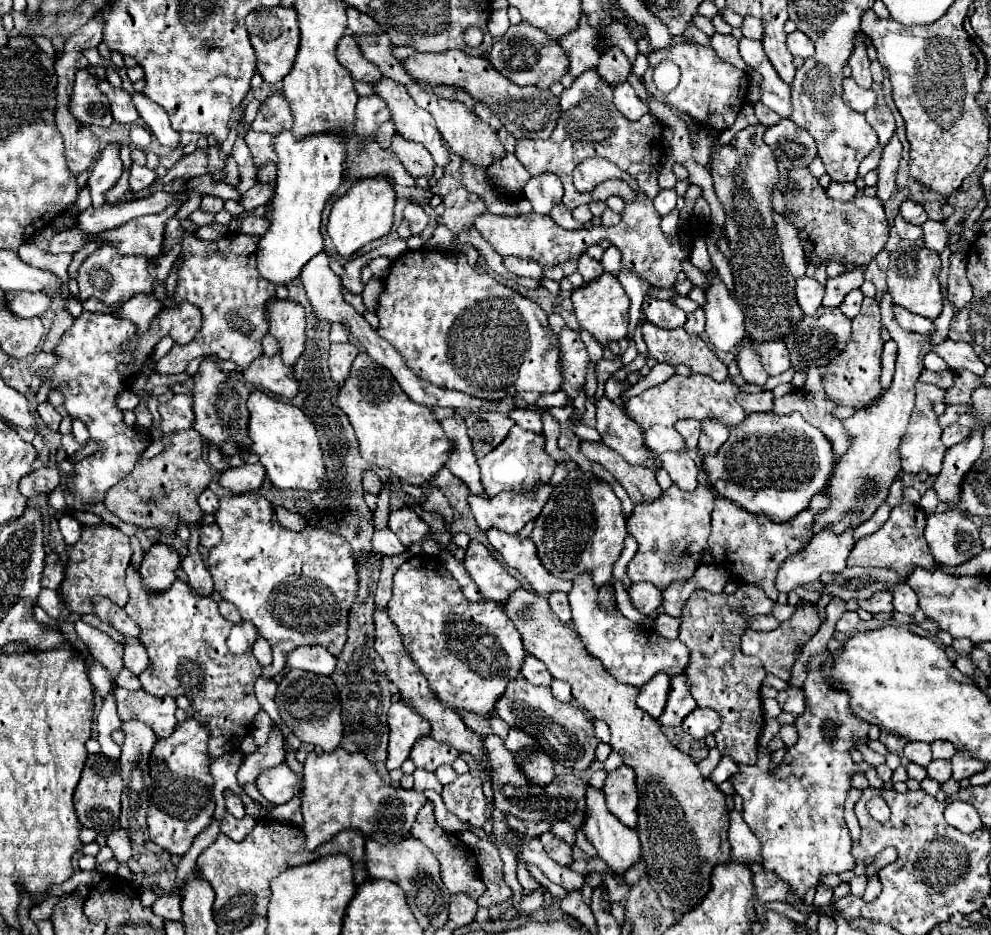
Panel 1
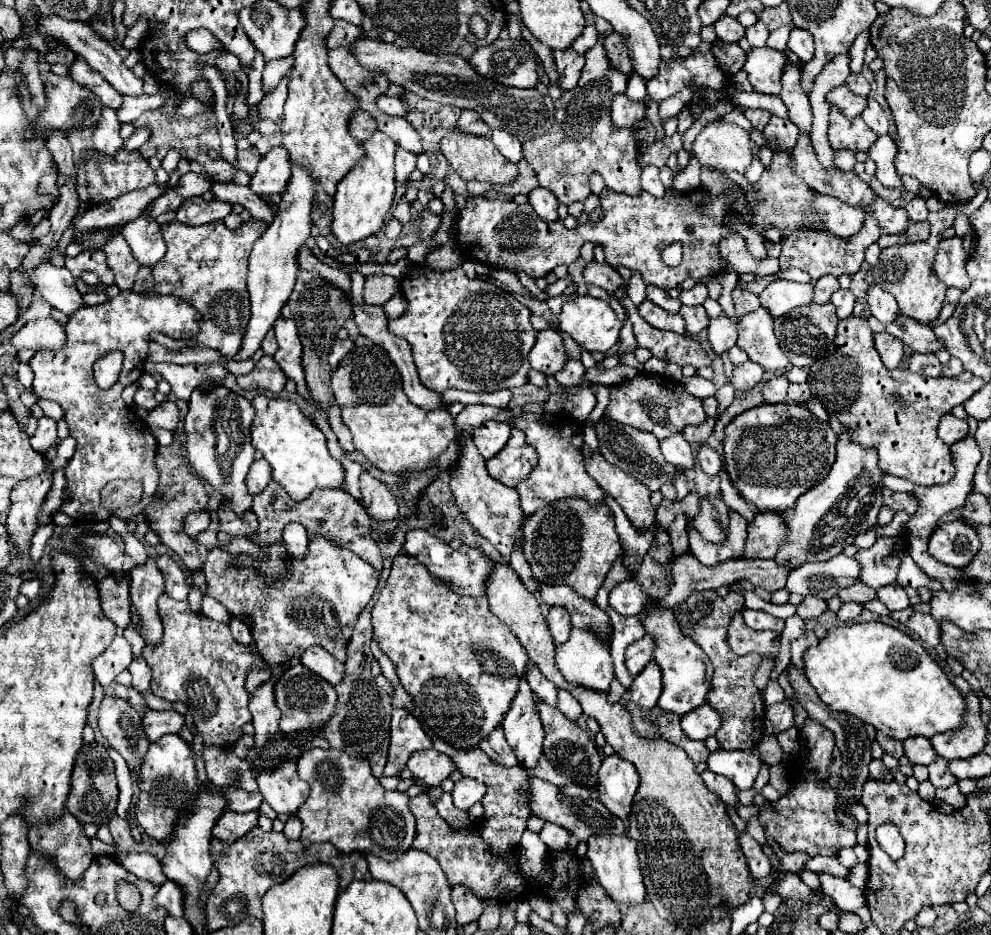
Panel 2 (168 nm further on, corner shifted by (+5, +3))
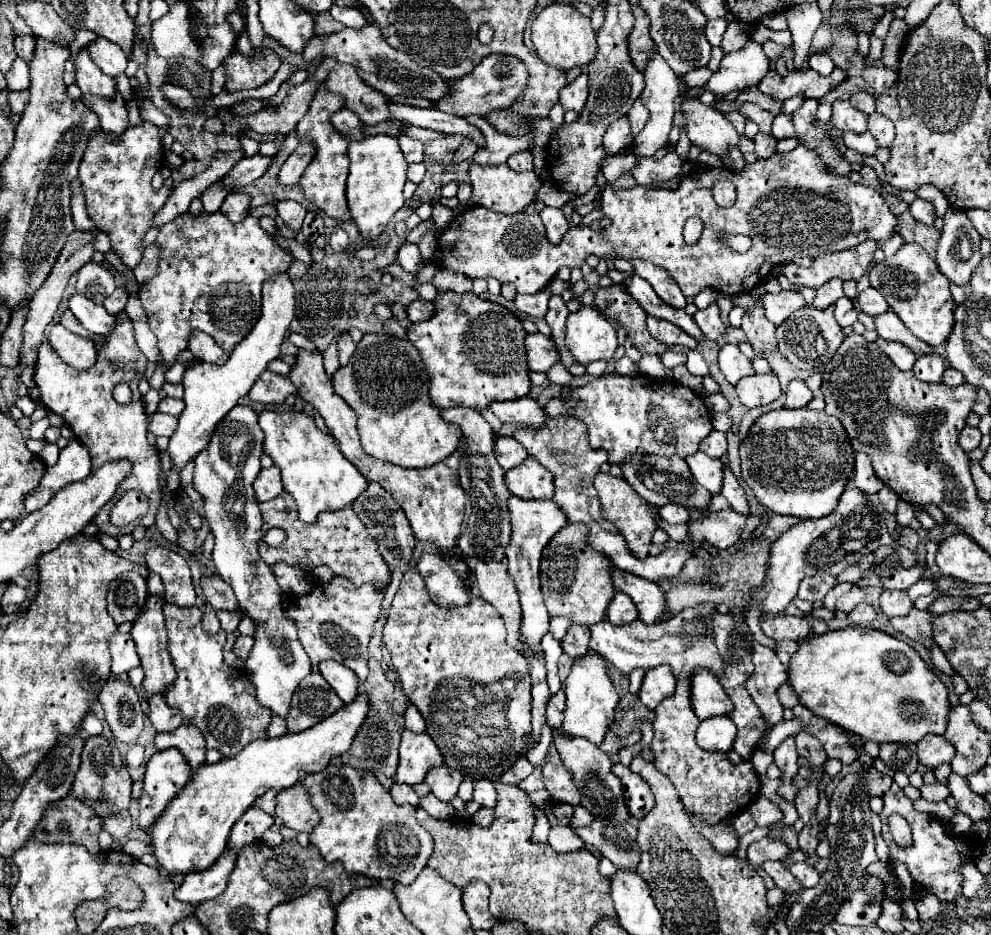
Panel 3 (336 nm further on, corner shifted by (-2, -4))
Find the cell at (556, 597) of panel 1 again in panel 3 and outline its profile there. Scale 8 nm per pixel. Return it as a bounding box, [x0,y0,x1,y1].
[561,624,591,658]

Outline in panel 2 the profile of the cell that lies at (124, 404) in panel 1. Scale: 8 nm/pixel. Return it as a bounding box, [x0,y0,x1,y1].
[134,389,168,409]

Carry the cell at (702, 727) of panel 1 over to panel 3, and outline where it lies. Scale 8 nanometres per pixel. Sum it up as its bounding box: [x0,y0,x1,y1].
[697,716,737,752]

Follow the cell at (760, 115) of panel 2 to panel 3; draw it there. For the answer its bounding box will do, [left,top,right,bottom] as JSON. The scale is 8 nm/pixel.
[755,132,777,158]

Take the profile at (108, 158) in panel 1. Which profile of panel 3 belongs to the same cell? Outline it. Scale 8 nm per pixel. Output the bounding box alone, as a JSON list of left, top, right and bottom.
[81,92,129,136]

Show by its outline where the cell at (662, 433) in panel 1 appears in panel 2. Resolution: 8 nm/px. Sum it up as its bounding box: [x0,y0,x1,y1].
[660,433,694,469]

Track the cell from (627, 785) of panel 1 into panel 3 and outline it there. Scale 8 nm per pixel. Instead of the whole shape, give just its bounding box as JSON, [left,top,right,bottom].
[613,764,655,820]

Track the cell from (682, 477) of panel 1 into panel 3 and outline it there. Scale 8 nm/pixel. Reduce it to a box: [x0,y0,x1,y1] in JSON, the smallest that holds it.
[659,504,689,524]

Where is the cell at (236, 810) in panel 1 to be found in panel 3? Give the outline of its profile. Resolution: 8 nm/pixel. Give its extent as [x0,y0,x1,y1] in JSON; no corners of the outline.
[255,790,277,816]

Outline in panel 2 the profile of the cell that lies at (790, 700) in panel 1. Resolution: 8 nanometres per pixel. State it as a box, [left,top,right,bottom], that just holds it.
[766,701,794,733]

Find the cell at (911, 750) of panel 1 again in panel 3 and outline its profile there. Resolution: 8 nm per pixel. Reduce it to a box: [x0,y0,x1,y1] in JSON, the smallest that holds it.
[917,734,955,768]

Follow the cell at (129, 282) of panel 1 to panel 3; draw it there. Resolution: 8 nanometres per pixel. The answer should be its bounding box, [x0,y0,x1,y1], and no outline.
[75,262,115,300]

